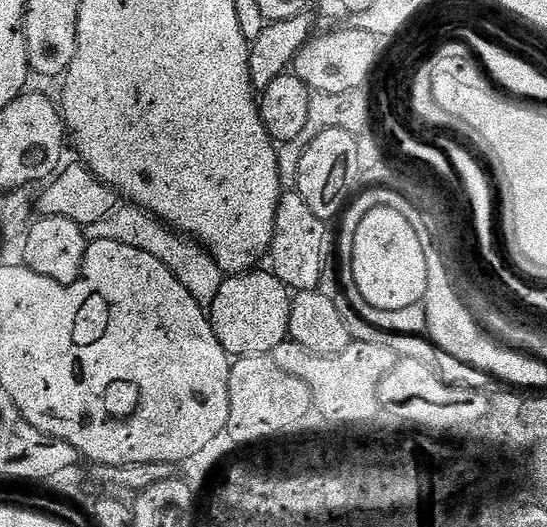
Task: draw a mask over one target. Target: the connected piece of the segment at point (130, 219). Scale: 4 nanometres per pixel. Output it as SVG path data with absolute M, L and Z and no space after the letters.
M133 204L119 205L111 214L104 216L104 220L96 220L96 224L85 227L85 232L87 243L96 240L116 240L116 244L132 244L132 248L140 248L144 252L156 256L156 260L160 260L160 264L164 264L168 268L168 272L172 272L172 276L176 276L176 280L180 280L180 284L184 284L184 288L188 288L188 292L192 292L192 300L196 300L203 308L208 308L212 304L212 300L216 300L216 292L220 292L220 284L224 277L222 269L214 263L213 258L202 249L201 245L195 244L191 239L171 230L165 222L159 222L157 218L139 210Z

